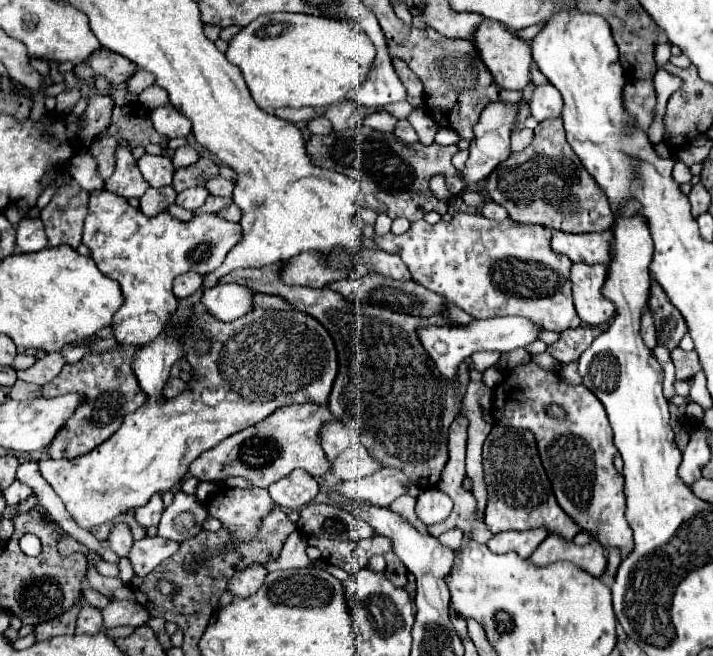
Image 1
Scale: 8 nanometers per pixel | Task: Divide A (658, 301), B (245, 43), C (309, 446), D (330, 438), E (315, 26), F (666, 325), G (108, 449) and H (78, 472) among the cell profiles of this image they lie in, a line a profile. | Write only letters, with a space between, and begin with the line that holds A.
A F
B E
C
D
G H

